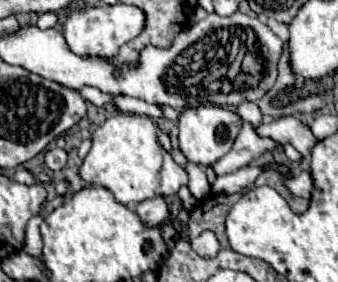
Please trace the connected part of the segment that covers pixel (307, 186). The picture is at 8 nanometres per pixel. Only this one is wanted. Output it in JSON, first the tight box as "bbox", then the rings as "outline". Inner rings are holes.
{"bbox":[284,171,312,199],"outline":[[[302,171],[298,177],[284,179],[284,185],[288,187],[288,191],[290,191],[292,195],[298,195],[298,197],[310,199],[310,191],[312,191],[312,179],[310,179],[310,173],[308,173],[308,171]]]}

